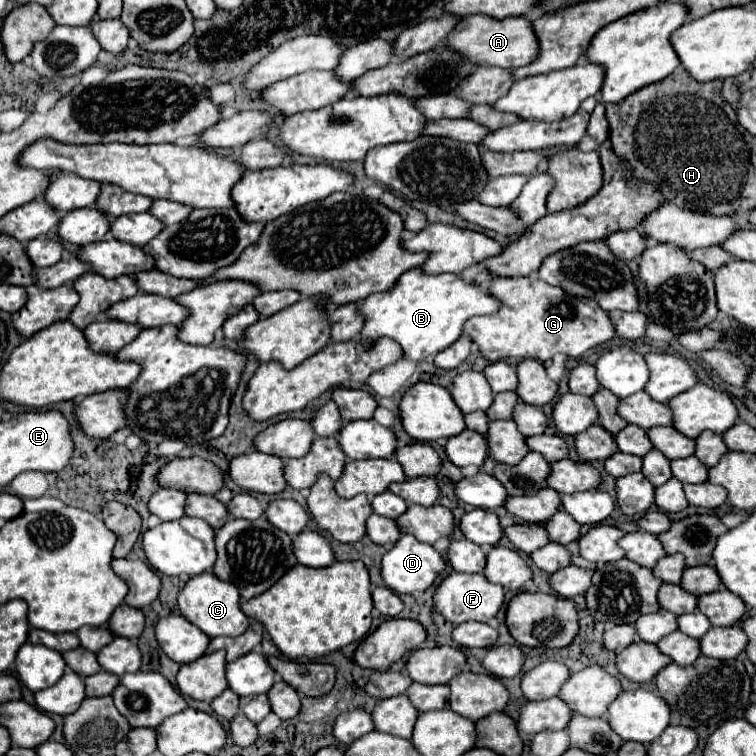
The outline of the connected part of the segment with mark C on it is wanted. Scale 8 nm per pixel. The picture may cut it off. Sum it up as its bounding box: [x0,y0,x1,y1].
[178,572,250,638]

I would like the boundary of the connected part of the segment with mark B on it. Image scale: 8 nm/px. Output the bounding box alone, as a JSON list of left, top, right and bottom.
[360,266,498,360]

